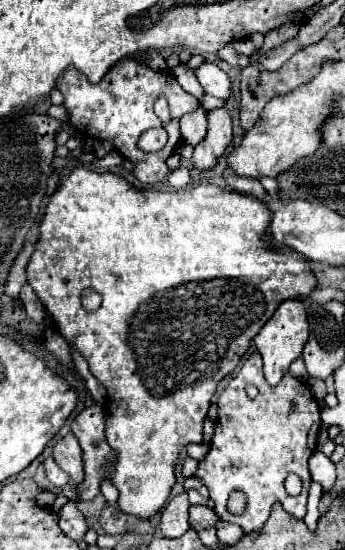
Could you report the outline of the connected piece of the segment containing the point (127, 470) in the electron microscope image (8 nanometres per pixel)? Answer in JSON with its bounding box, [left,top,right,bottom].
[28,168,316,520]

